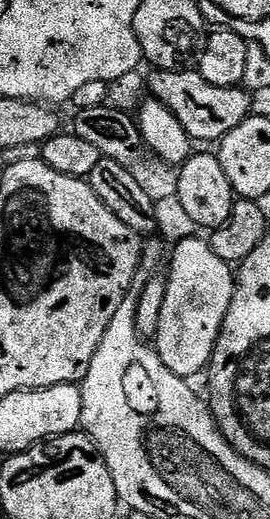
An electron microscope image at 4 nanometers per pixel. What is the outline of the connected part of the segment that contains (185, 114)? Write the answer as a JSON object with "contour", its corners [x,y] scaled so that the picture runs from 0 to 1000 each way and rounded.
{"contour":[[[596,135],[567,141],[556,154],[552,183],[589,193],[667,227],[667,243],[700,258],[707,272],[793,270],[815,274],[889,235],[930,222],[930,179],[911,170],[833,170],[830,166],[785,166],[730,135],[678,135],[667,139],[607,139]]]}

